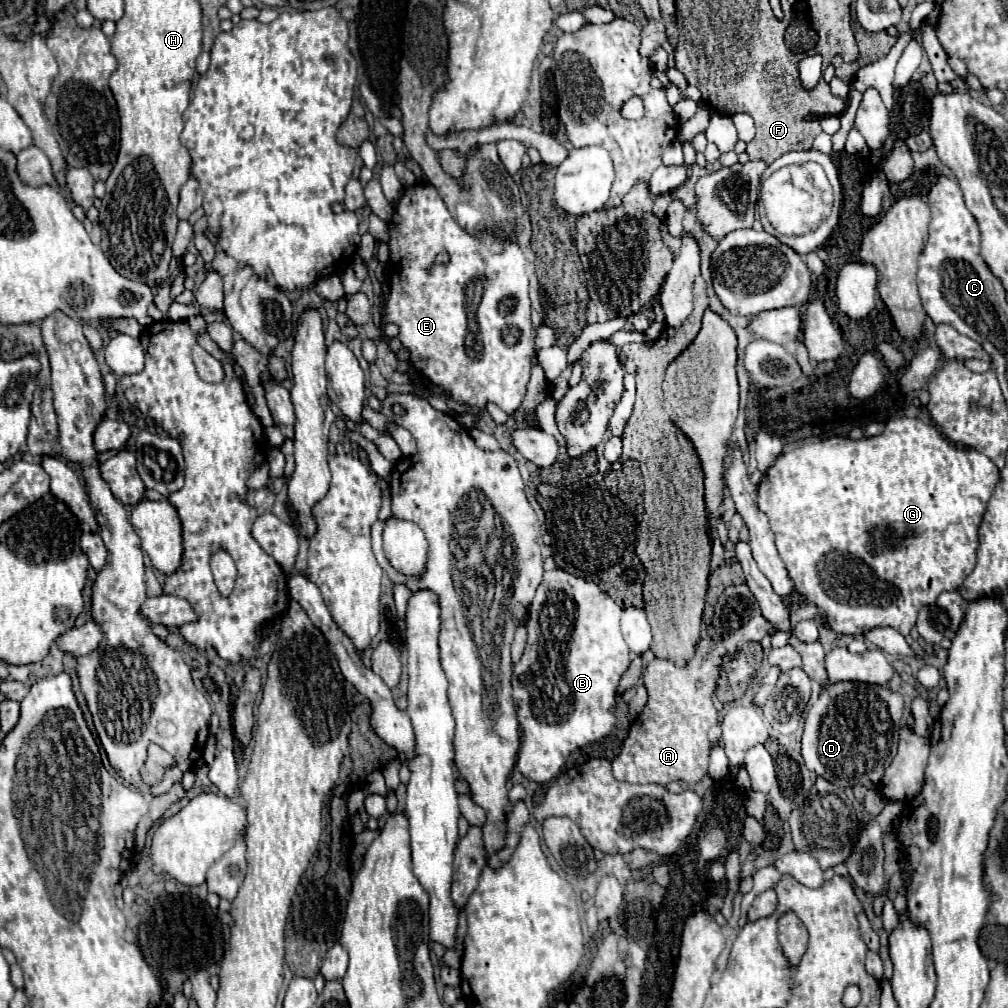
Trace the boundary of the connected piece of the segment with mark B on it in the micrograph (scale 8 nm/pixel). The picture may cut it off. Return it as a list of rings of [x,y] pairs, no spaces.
[[[562,569],[546,571],[534,601],[528,609],[528,643],[522,659],[514,665],[514,703],[522,727],[522,743],[516,769],[530,781],[552,781],[564,767],[568,755],[602,737],[614,727],[612,707],[616,703],[616,687],[622,673],[630,665],[630,649],[620,633],[622,607],[600,591],[592,581],[568,575]]]

